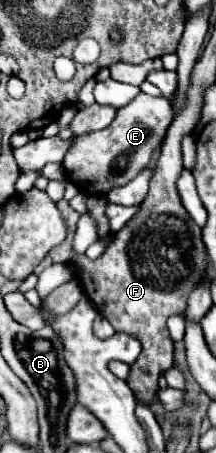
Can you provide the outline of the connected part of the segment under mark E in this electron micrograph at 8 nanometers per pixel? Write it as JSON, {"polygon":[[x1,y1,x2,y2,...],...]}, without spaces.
{"polygon":[[138,94,128,106,120,108,114,120,96,132,80,134,72,148,64,156,64,170,70,182,86,196,104,196,116,186,124,186,134,180,150,162,154,148,164,140,166,130,172,122,172,106,168,98]]}

